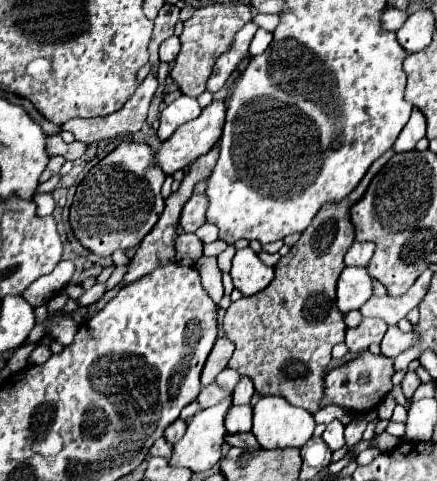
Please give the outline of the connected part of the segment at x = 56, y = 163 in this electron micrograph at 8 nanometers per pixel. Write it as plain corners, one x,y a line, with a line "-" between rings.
52,156
52,158
50,158
50,162
48,162
48,166
46,166
46,170
42,172
40,182
46,182
46,180
50,180
54,174
58,174
64,162
66,162
66,160
64,160
62,156

